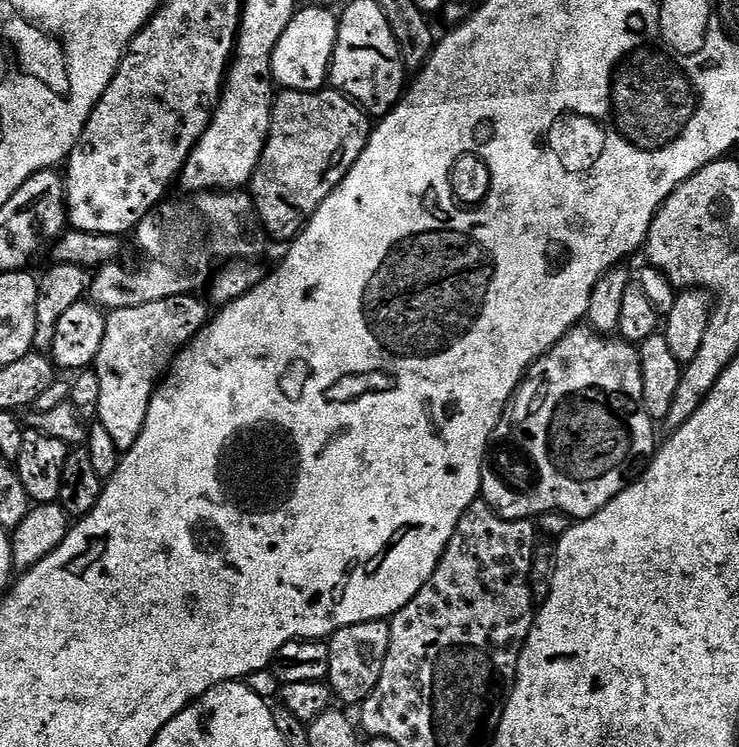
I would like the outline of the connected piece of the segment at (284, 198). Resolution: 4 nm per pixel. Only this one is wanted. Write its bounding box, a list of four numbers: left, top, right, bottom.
[250,90,373,242]

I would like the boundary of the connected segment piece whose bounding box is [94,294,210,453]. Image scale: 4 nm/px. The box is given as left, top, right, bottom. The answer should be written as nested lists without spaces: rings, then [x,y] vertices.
[[[196,294],[175,296],[162,302],[146,302],[146,306],[130,306],[126,310],[107,313],[106,338],[102,338],[102,350],[98,350],[98,358],[94,365],[94,370],[100,375],[102,382],[102,395],[96,403],[94,416],[99,424],[106,426],[110,438],[114,438],[114,446],[118,446],[121,453],[130,451],[134,442],[138,442],[146,426],[146,414],[150,410],[152,395],[156,393],[158,385],[171,369],[180,351],[187,348],[208,323],[209,305],[204,305],[200,298]]]

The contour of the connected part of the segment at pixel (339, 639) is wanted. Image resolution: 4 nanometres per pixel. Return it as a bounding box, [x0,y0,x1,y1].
[327,620,392,705]

